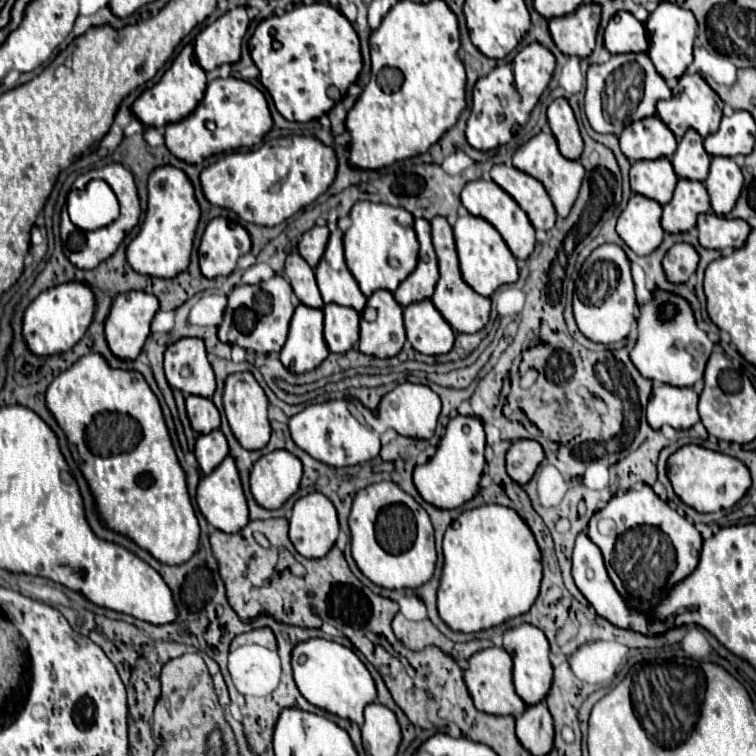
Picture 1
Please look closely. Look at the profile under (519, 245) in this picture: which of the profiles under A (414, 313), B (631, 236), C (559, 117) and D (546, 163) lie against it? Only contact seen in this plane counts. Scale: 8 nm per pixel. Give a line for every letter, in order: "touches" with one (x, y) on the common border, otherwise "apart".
A: apart
B: apart
C: apart
D: apart

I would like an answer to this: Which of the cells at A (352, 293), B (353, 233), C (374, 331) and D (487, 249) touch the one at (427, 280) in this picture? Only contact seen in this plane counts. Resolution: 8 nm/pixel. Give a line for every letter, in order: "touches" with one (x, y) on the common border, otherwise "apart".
A: apart
B: touches (417, 254)
C: touches (396, 300)
D: apart

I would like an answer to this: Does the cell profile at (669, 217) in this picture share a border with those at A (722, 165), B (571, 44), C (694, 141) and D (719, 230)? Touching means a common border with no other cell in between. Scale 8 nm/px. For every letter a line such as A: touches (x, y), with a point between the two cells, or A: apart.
A: touches (708, 195)
B: apart
C: touches (690, 179)
D: touches (697, 219)

